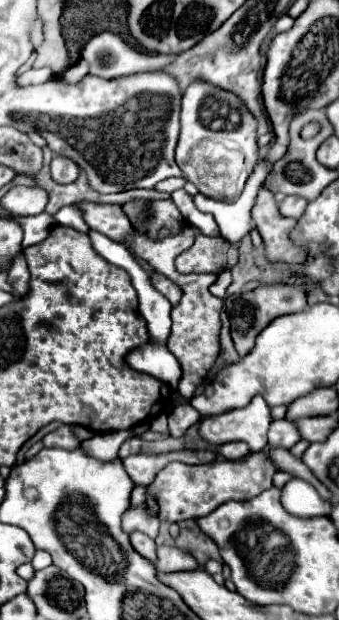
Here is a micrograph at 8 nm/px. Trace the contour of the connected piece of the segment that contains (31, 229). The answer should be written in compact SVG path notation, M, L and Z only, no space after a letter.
M40 213L38 221L28 221L28 217L24 217L24 247L40 243L48 237L50 227L54 225L54 217L50 213Z

